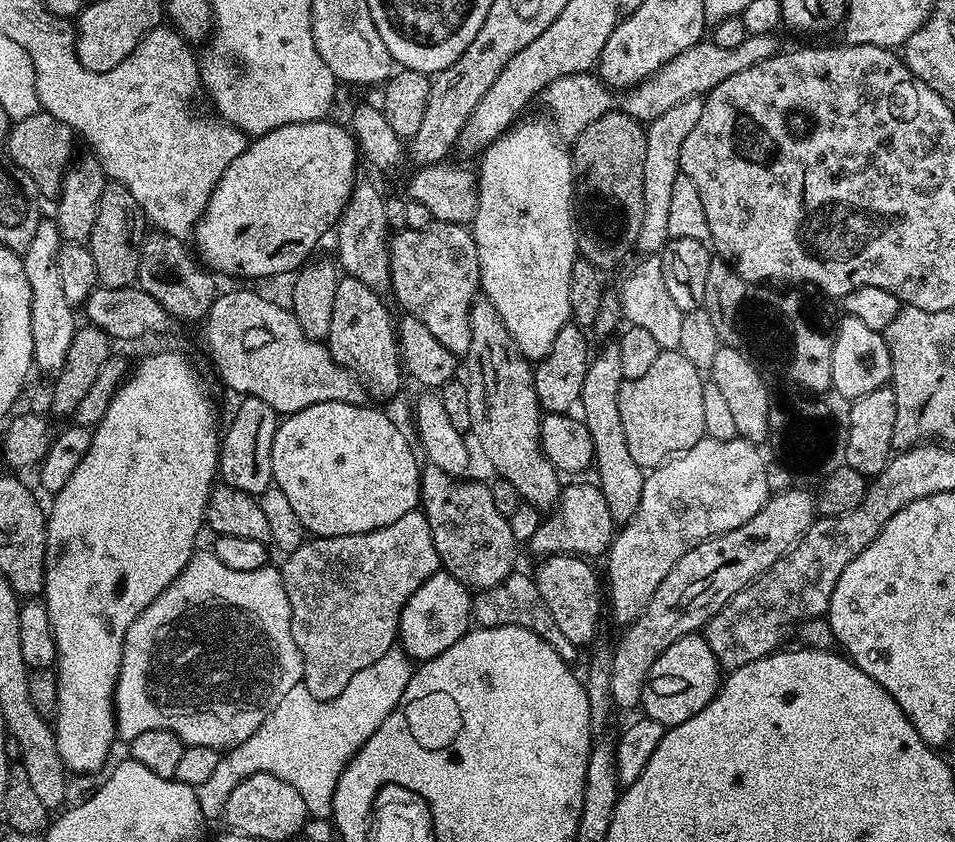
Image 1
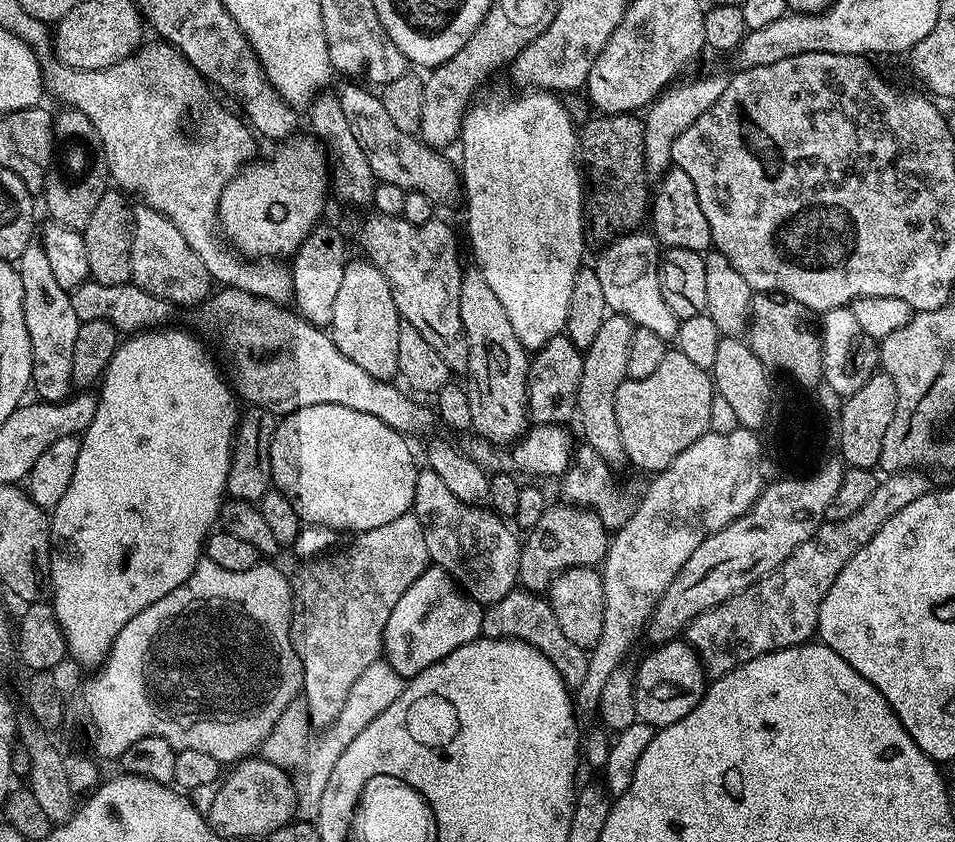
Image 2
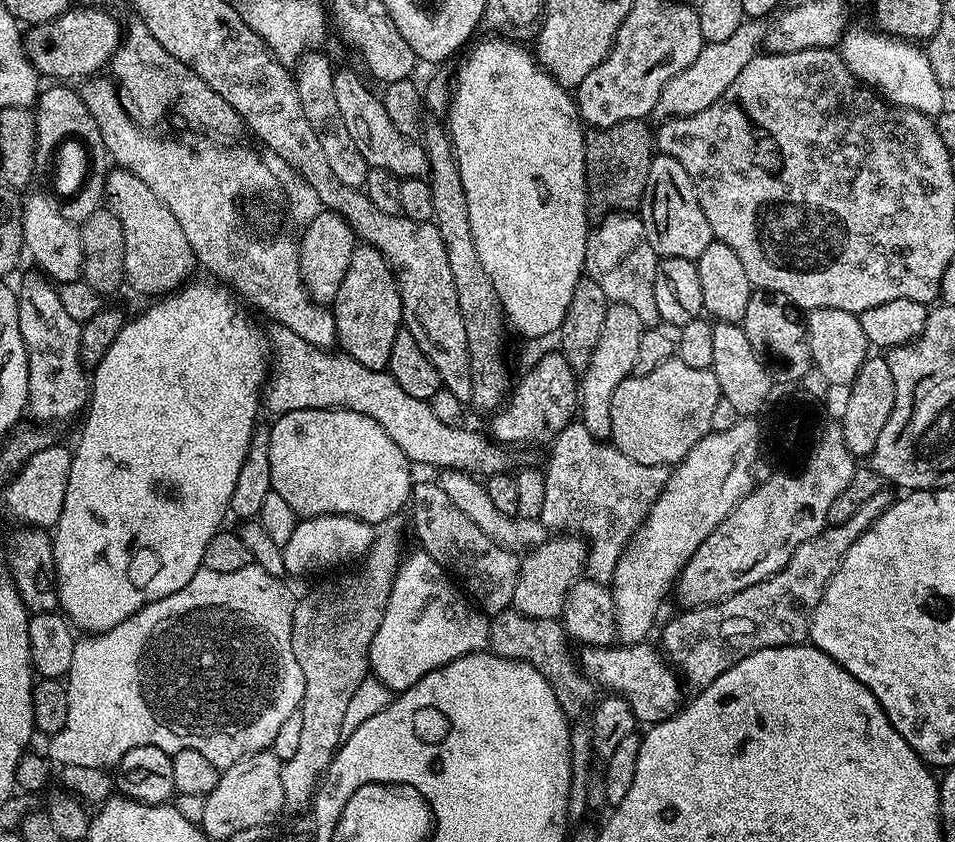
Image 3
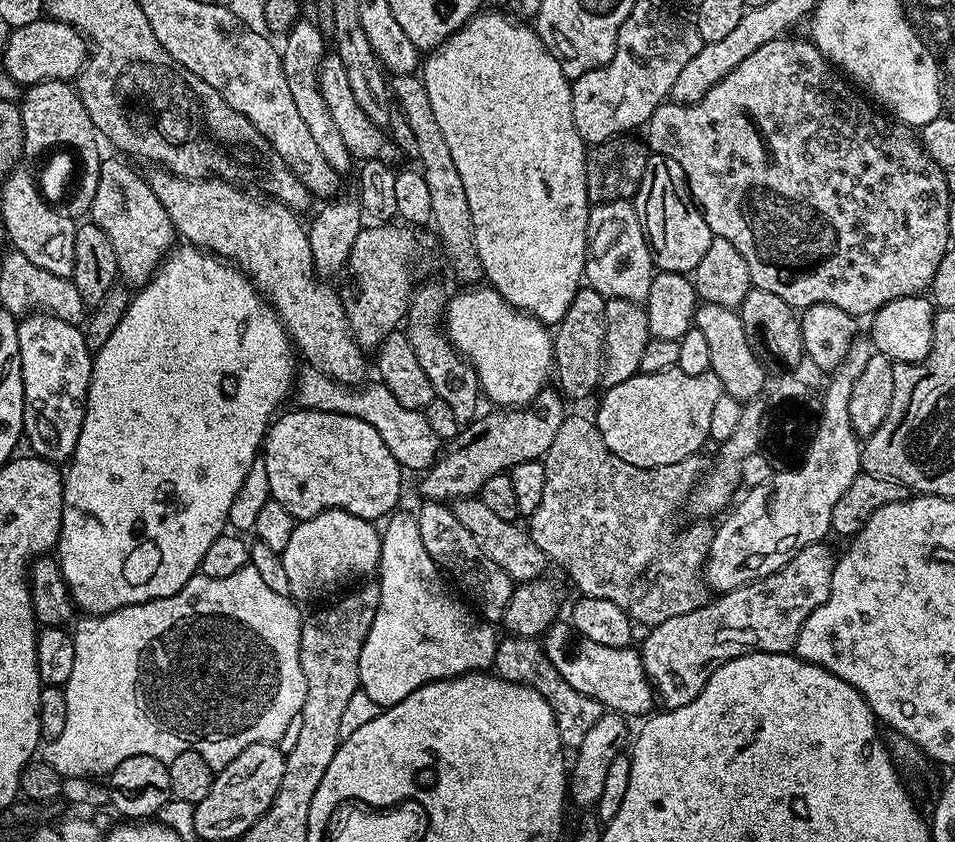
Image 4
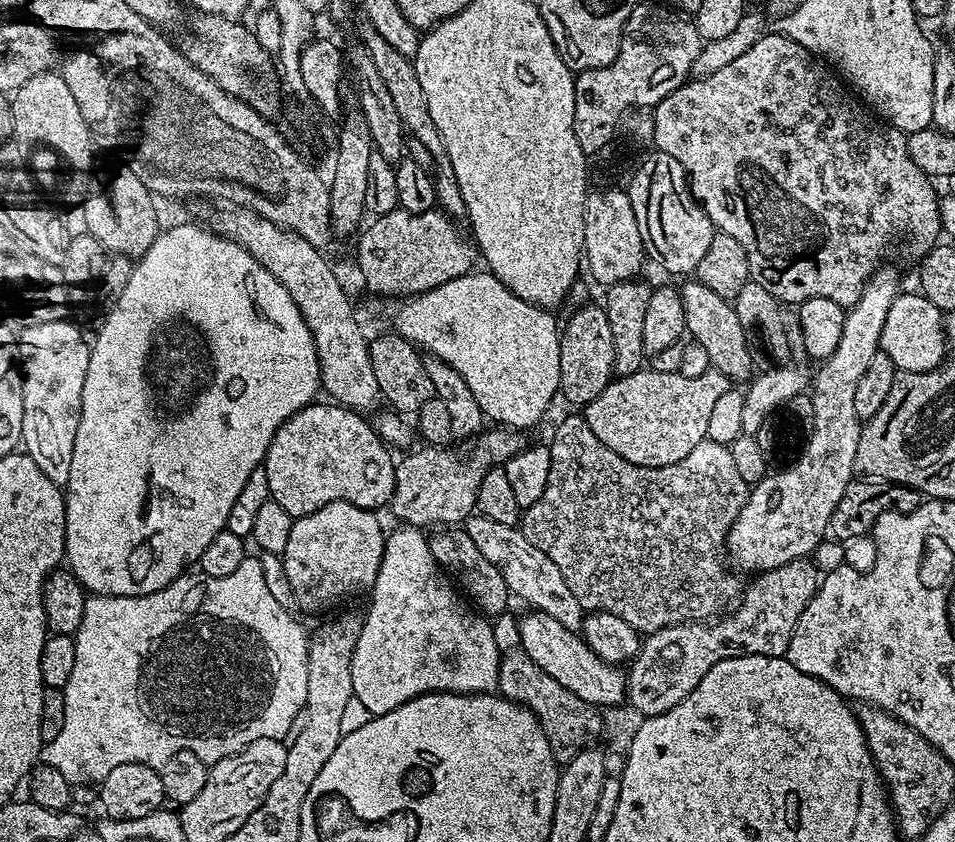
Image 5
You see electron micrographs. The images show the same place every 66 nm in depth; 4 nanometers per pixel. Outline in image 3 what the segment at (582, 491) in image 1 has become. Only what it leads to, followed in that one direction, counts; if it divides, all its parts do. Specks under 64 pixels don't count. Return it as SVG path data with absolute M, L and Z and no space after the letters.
M556 534L544 540L528 557L519 561L519 576L511 607L531 620L555 620L564 611L568 591L581 579L588 563L587 547L568 534Z

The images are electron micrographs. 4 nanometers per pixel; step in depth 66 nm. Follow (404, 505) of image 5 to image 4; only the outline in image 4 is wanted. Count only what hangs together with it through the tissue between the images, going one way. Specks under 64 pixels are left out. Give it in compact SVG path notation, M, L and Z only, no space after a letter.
M544 390L535 401L536 412L521 410L519 407L497 407L494 412L488 412L471 421L467 426L461 427L459 434L450 441L436 457L435 464L423 473L420 480L420 492L432 502L452 502L457 498L472 498L479 493L480 488L486 482L486 478L494 478L494 474L508 472L516 464L530 462L543 458L554 437L558 434L558 426L562 426L566 415L565 401L559 391Z

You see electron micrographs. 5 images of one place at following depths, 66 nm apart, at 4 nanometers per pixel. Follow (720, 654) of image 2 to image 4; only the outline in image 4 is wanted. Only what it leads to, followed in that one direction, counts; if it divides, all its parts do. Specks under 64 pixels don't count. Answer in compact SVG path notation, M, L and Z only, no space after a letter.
M821 542L806 546L781 569L769 576L752 583L742 585L732 592L723 593L719 598L709 599L698 610L690 610L690 614L678 614L674 618L666 618L666 622L653 624L647 629L648 637L638 651L644 663L644 672L652 683L655 695L665 709L686 706L686 702L694 702L698 694L706 686L706 682L726 662L751 652L786 652L791 653L798 642L800 628L826 602L830 594L830 582L836 569L837 557Z

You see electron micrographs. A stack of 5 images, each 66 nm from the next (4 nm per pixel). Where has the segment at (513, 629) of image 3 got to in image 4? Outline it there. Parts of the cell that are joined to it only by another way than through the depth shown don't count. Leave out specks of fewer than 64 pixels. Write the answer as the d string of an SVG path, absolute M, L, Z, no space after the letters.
M506 636L506 639L503 637L496 646L494 672L503 680L513 680L515 684L532 685L546 698L560 731L561 745L565 749L579 748L582 738L586 738L586 730L590 730L590 726L594 726L594 722L598 722L598 718L605 715L604 706L596 699L583 696L565 682L545 655L543 645L533 637Z

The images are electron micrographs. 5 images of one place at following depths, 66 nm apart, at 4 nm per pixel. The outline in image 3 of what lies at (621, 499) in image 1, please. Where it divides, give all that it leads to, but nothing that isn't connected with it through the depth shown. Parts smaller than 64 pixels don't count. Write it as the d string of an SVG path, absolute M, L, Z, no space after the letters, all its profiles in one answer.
M609 303L606 318L602 321L602 335L598 338L598 346L594 346L594 354L590 356L587 368L583 369L578 382L578 420L590 430L594 438L607 441L612 435L610 430L610 402L614 398L614 390L622 386L626 377L633 375L638 362L638 346L642 343L645 325L642 318L631 306Z

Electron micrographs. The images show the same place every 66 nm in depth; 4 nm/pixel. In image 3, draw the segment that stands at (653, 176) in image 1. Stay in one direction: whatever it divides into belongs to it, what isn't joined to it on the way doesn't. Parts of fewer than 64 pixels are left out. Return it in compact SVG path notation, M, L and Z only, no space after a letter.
M748 18L738 30L734 30L731 38L726 38L723 42L708 43L698 57L680 74L676 74L670 81L666 82L659 92L658 102L652 108L651 117L663 122L674 117L686 117L692 113L700 113L708 109L726 92L726 86L742 74L742 69L746 62L750 62L761 51L766 24L760 18Z

